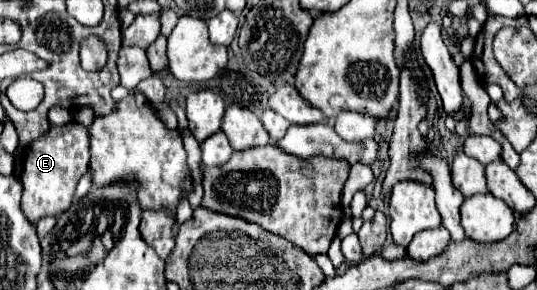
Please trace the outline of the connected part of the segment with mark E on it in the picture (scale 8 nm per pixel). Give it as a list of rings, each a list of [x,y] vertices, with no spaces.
[[[75,121],[63,127],[53,127],[45,137],[39,137],[33,145],[25,147],[19,181],[23,183],[21,209],[27,221],[37,223],[43,217],[59,217],[69,209],[77,181],[89,167],[89,157],[89,131]]]

